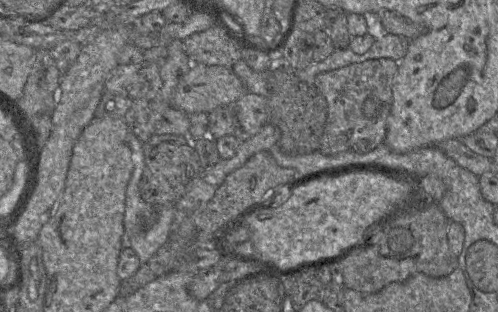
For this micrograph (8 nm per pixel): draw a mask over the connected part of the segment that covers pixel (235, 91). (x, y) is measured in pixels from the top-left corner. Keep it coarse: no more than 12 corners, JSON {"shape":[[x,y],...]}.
{"shape":[[192,64],[170,104],[188,115],[245,92],[231,68]]}

